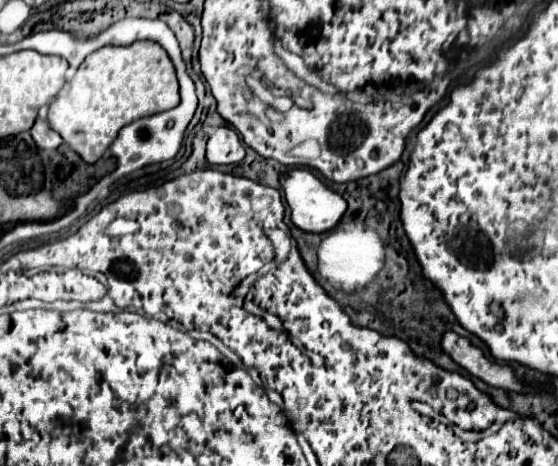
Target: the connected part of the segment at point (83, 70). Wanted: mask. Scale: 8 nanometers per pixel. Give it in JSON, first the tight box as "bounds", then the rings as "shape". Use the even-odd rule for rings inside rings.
{"bounds":[48,42,178,164],"shape":[[[154,42],[104,46],[80,64],[66,90],[52,100],[48,122],[84,162],[94,164],[126,124],[136,118],[172,110],[178,104],[178,80],[164,48]]]}

